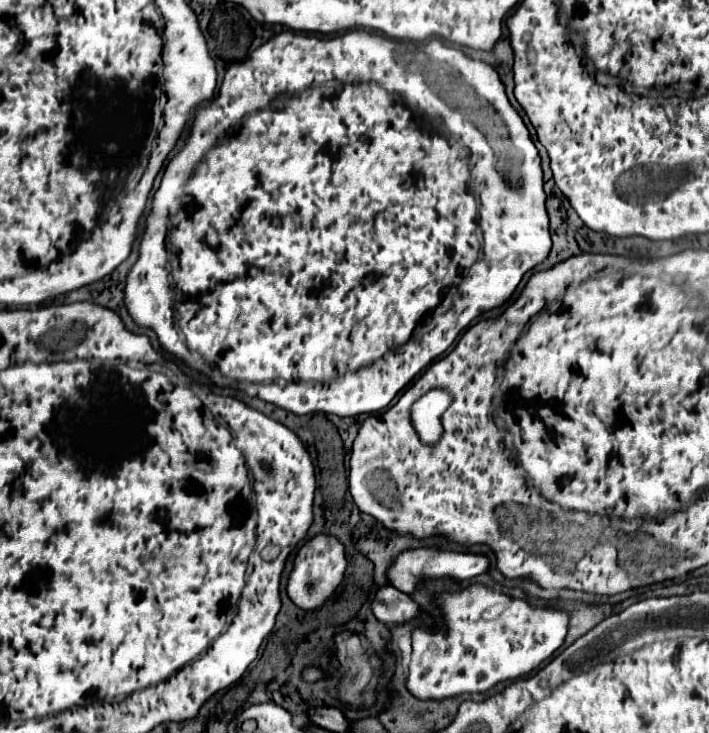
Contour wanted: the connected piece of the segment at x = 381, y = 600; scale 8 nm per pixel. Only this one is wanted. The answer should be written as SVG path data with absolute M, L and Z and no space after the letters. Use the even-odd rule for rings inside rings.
M389 584L381 586L375 592L373 602L371 602L371 612L375 614L375 618L379 622L383 622L387 626L401 624L401 622L421 616L419 606L405 592L399 592Z

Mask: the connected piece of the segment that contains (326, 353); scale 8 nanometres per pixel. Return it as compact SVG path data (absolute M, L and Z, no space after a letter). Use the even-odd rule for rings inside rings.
M363 28L327 38L283 30L255 48L249 60L229 66L219 94L207 106L195 110L191 134L165 168L161 188L153 198L139 244L139 258L125 280L123 302L137 326L151 328L157 334L161 348L177 344L181 334L187 350L197 352L207 366L219 368L233 382L245 382L242 388L249 397L271 402L295 416L323 412L347 418L385 410L397 392L437 360L477 316L501 308L513 296L525 272L541 264L549 256L549 250L551 236L541 156L523 118L509 104L505 86L493 66L473 60L437 38L421 44L395 42ZM475 120L489 120L489 124L477 128ZM465 180L467 186L459 186ZM167 188L171 188L171 194L163 198L163 190ZM477 224L483 232L481 259L481 242L473 236Z

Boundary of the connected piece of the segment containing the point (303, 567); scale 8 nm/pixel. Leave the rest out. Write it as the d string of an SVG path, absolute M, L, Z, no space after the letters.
M317 534L311 540L307 540L293 560L293 570L287 580L287 596L291 602L303 610L315 610L325 604L327 598L333 596L335 588L341 584L343 574L347 568L347 558L343 544L329 534Z

